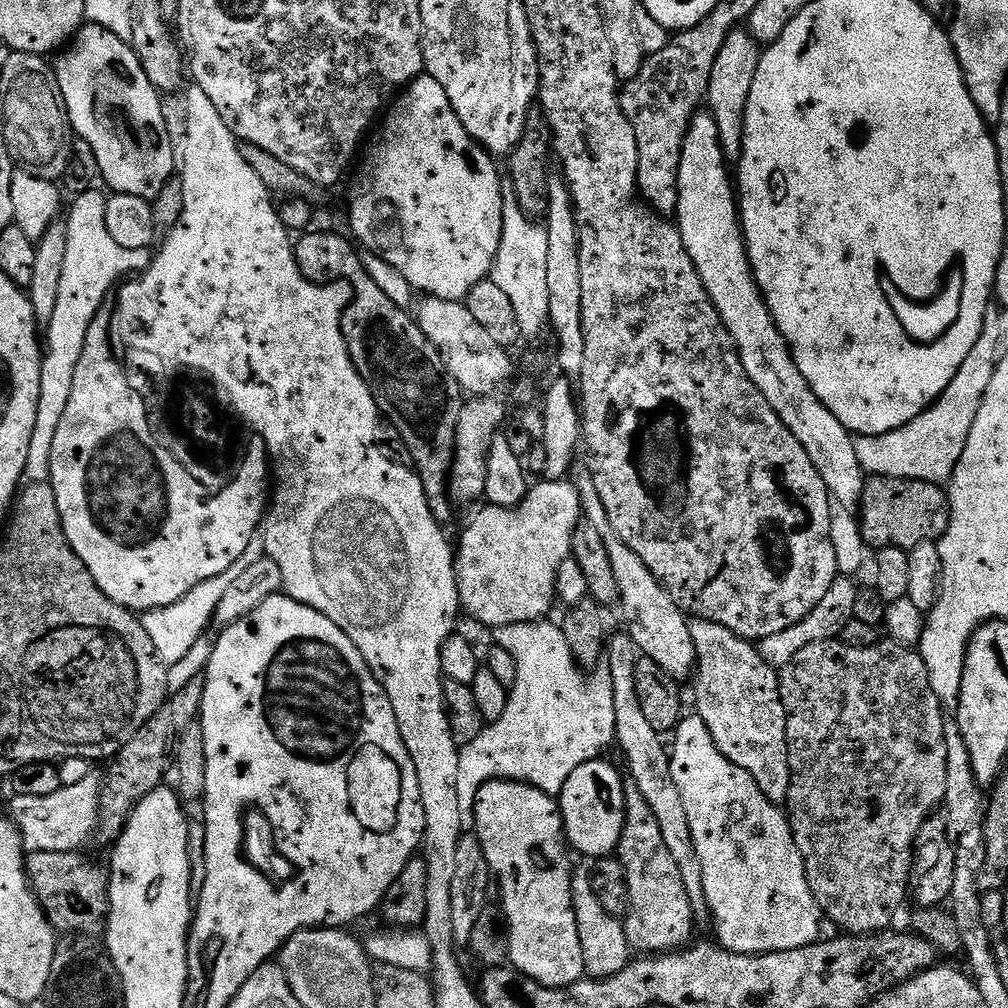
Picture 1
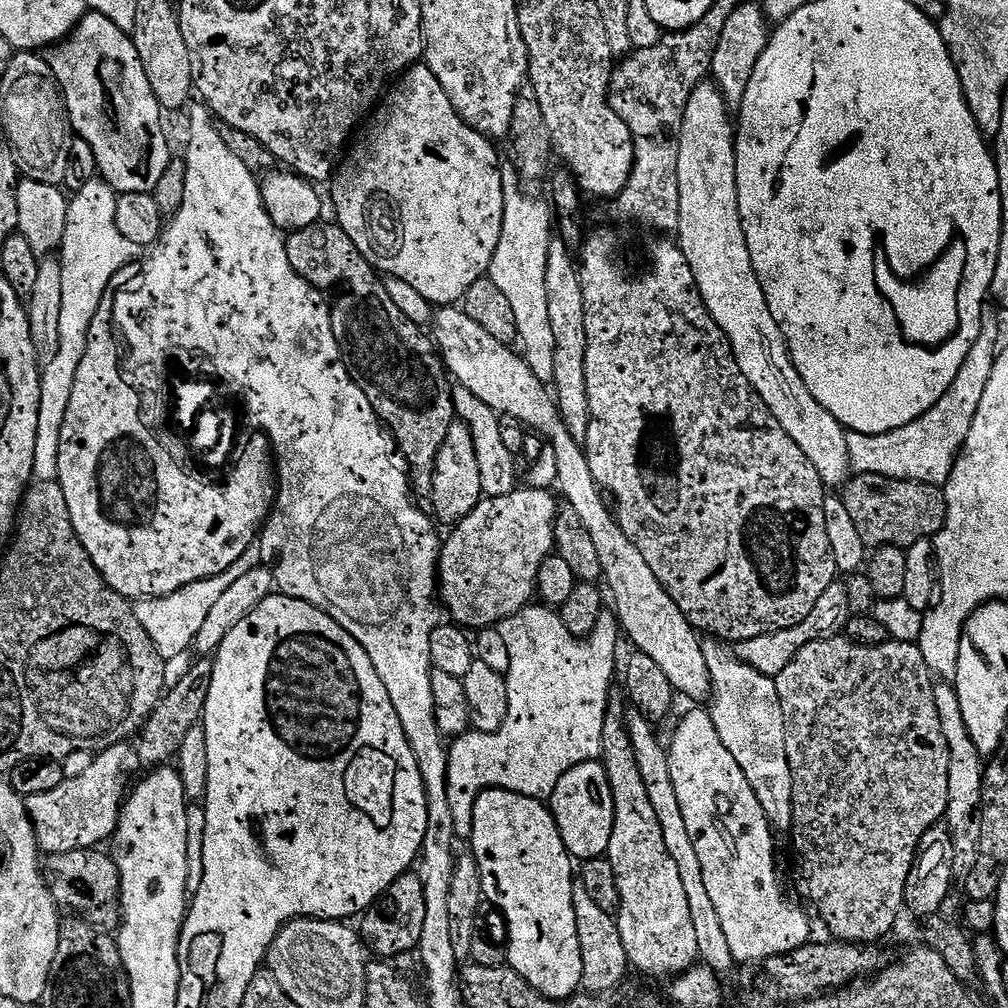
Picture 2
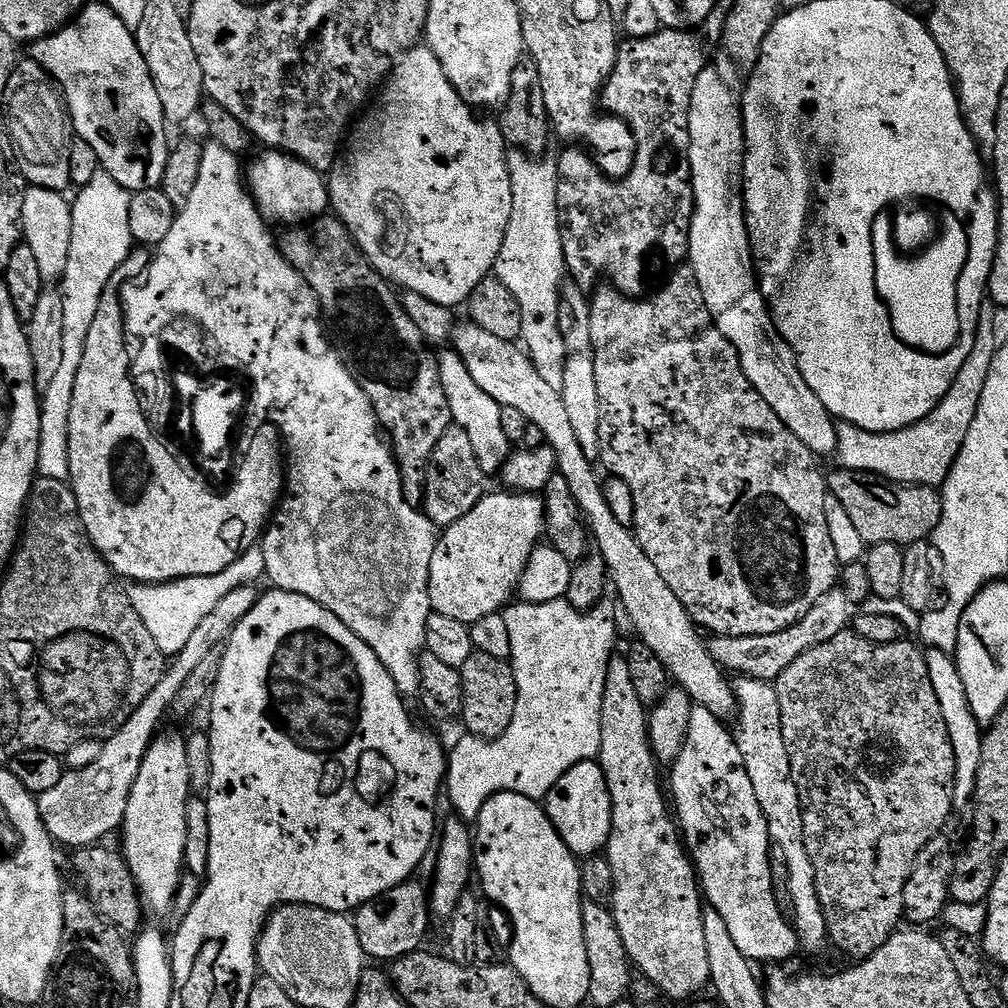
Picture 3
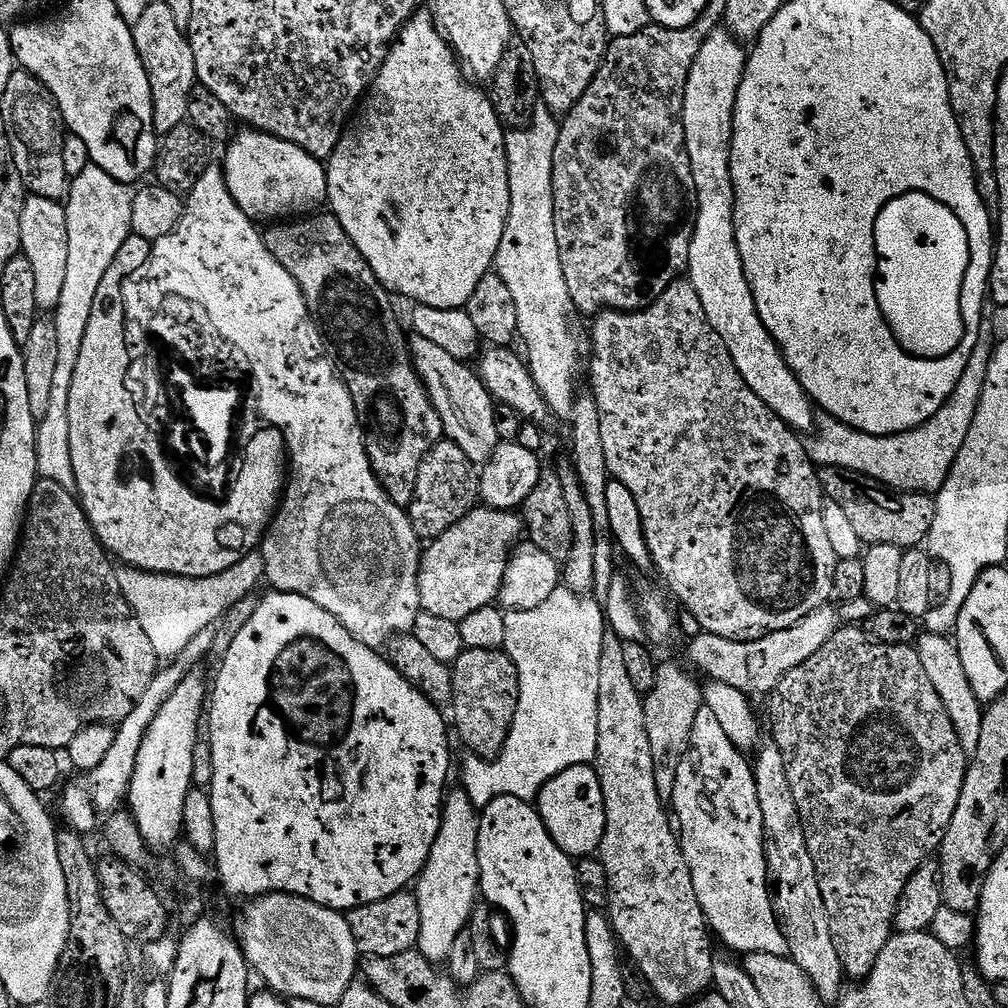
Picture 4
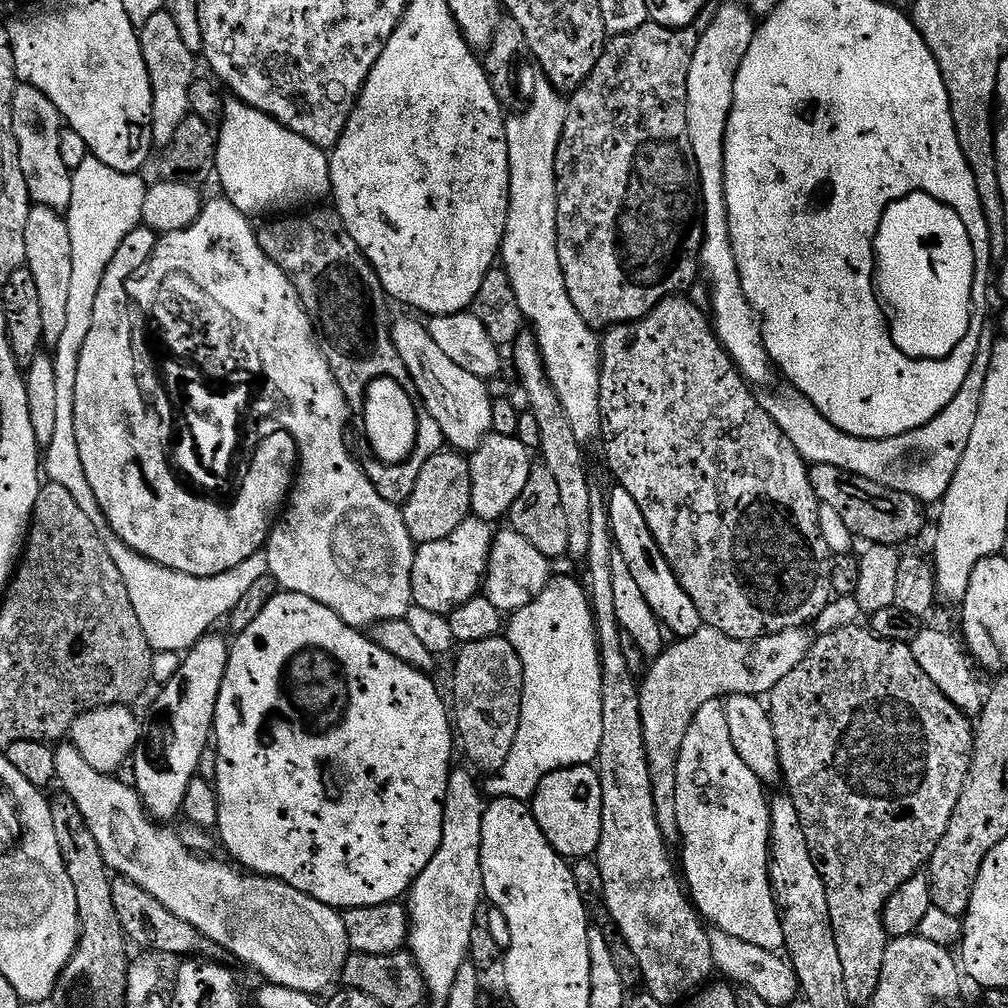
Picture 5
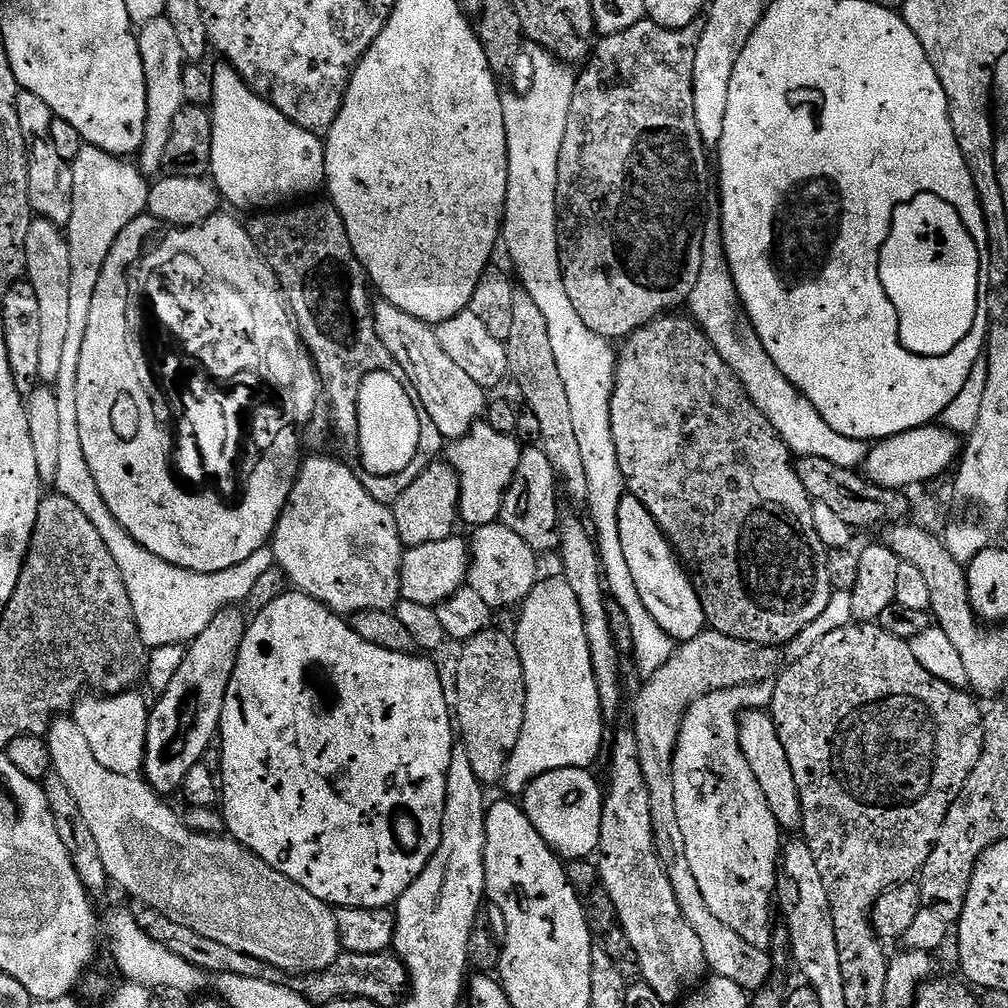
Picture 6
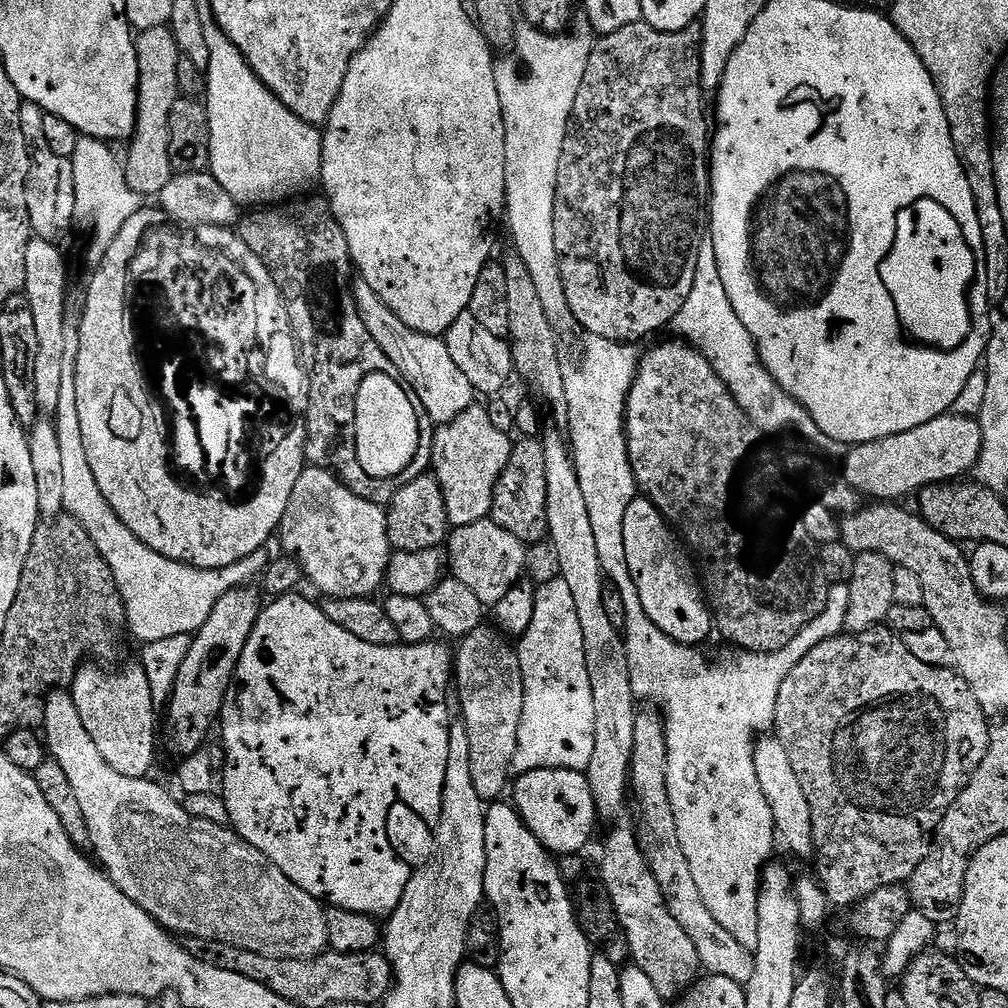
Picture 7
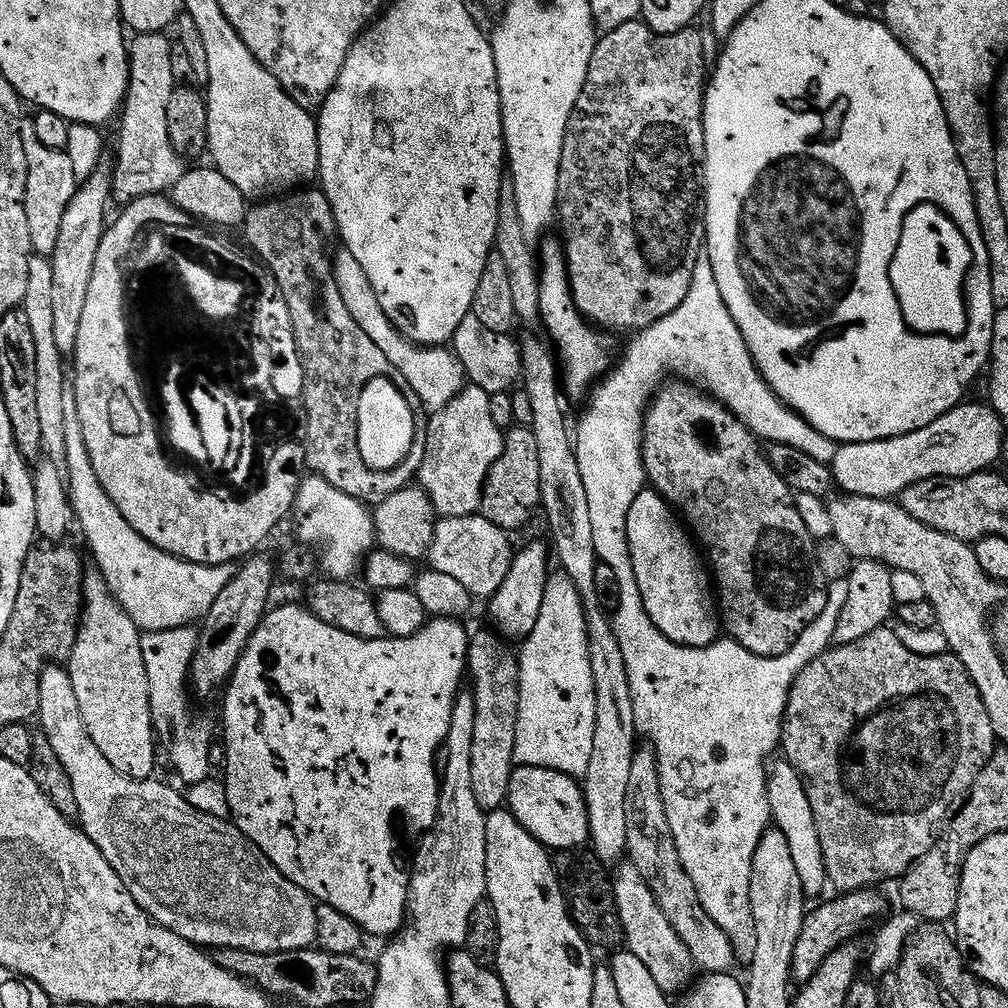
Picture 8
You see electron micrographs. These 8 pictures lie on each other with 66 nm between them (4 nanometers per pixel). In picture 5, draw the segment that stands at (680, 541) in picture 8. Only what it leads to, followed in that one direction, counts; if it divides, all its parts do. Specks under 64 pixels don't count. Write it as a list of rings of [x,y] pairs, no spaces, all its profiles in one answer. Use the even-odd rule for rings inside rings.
[[[616,486],[613,489],[607,497],[612,539],[626,566],[630,566],[630,574],[634,574],[634,582],[638,582],[638,590],[642,590],[642,598],[646,598],[652,613],[669,633],[673,632],[673,637],[683,638],[694,634],[702,626],[698,606],[690,602],[690,594],[682,590],[674,570],[670,570],[670,562],[666,562],[662,550],[654,542],[650,534],[650,526],[646,526],[646,518],[642,510],[638,510],[634,498],[630,498],[630,494],[624,488]]]

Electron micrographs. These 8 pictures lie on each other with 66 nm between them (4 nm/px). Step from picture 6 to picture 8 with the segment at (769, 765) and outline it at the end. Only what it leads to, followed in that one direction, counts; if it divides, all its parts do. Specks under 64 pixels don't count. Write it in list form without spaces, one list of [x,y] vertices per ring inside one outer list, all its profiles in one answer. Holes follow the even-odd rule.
[[[776,758],[768,768],[768,801],[772,811],[771,823],[786,834],[790,845],[790,854],[794,857],[794,866],[798,869],[798,879],[802,882],[805,897],[823,897],[824,888],[829,887],[826,874],[826,858],[822,854],[822,842],[818,842],[818,826],[814,822],[814,810],[810,798],[806,798],[804,779],[794,770],[787,759]],[[780,759],[780,760],[779,760]]]

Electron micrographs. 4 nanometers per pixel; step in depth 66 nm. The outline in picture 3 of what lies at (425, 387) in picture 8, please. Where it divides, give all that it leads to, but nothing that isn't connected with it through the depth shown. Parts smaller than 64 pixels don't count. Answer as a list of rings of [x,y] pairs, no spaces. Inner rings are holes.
[[[455,350],[439,353],[438,363],[440,366],[440,381],[442,390],[446,394],[448,403],[448,414],[451,423],[460,428],[466,438],[470,438],[470,446],[476,455],[476,461],[485,477],[492,478],[492,475],[499,473],[508,461],[510,455],[510,445],[506,434],[502,434],[502,414],[498,402],[490,398],[484,390],[479,389],[474,378],[470,378],[470,370],[462,362],[460,355]]]

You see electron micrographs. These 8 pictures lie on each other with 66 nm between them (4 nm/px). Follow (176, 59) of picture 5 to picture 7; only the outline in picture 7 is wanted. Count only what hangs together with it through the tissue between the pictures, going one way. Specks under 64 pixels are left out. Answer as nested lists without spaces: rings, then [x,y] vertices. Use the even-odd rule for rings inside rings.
[[[168,27],[146,29],[135,37],[138,54],[138,114],[136,129],[127,141],[128,157],[123,157],[124,173],[130,190],[142,198],[159,197],[162,186],[173,178],[170,162],[170,109],[180,96],[178,86],[178,62],[182,59],[178,42]]]

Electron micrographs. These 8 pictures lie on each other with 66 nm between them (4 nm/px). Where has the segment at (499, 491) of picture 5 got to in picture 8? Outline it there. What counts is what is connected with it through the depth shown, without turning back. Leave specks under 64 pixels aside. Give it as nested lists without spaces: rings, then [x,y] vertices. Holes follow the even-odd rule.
[[[466,386],[448,405],[431,413],[418,484],[436,507],[437,517],[462,518],[479,513],[484,483],[490,466],[502,454],[504,437],[490,414],[490,395],[475,386]]]

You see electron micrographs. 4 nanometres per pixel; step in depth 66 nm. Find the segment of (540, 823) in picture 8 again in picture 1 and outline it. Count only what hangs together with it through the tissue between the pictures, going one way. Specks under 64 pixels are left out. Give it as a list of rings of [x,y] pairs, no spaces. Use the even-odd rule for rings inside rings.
[[[607,759],[591,760],[570,778],[566,778],[566,786],[562,786],[558,797],[560,805],[560,816],[564,819],[564,835],[573,853],[581,852],[584,856],[591,858],[603,858],[611,856],[619,849],[620,839],[622,838],[622,826],[624,825],[624,786],[625,777],[620,777],[620,772],[612,764],[607,764]]]

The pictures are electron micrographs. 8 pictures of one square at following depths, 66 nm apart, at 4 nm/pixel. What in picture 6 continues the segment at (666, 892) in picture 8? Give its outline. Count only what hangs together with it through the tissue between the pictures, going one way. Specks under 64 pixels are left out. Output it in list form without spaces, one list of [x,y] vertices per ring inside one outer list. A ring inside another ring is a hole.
[[[705,630],[698,634],[698,638],[683,641],[673,651],[672,657],[643,681],[644,685],[632,704],[630,721],[631,730],[638,742],[638,762],[642,766],[642,778],[646,780],[646,794],[650,796],[650,818],[656,854],[674,890],[678,910],[690,924],[690,930],[694,930],[694,934],[698,934],[698,939],[702,942],[702,954],[706,954],[708,972],[714,976],[730,978],[730,982],[738,982],[738,986],[742,986],[749,994],[767,985],[764,983],[772,976],[772,960],[765,949],[750,946],[750,942],[738,938],[738,934],[734,934],[730,926],[718,922],[718,918],[710,914],[710,906],[706,906],[706,898],[702,898],[702,890],[698,890],[698,882],[690,871],[690,862],[686,862],[682,830],[678,830],[678,814],[674,810],[672,763],[680,724],[684,721],[689,704],[712,692],[764,682],[760,680],[766,679],[768,675],[771,677],[781,667],[780,656],[776,652],[779,651],[772,646],[747,644],[721,632]]]

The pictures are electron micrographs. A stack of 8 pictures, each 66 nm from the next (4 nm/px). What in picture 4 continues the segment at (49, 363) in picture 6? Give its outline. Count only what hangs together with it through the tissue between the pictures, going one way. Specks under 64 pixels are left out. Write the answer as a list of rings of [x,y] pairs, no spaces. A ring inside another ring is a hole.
[[[29,195],[22,206],[22,238],[20,250],[30,258],[34,269],[36,297],[41,313],[51,313],[62,298],[62,286],[66,283],[66,269],[70,259],[70,230],[66,230],[66,210],[58,200]]]

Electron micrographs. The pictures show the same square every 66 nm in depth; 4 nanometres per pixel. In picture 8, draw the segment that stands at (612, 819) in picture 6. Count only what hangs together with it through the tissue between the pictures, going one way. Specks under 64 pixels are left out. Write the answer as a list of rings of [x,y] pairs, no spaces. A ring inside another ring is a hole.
[[[630,862],[621,863],[615,869],[612,889],[618,902],[618,914],[622,918],[627,951],[633,952],[650,969],[650,974],[654,974],[654,982],[662,986],[664,993],[683,993],[697,975],[696,963],[690,958],[690,950],[686,950],[682,938],[678,938],[674,926],[670,926],[666,914],[662,914],[662,906],[658,906],[658,898],[654,898],[650,886],[646,886],[642,874],[638,874]]]

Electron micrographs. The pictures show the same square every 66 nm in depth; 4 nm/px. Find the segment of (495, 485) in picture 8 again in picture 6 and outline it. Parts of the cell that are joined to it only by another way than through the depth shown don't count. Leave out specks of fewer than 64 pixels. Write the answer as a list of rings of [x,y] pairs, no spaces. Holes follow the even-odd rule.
[[[528,446],[521,451],[518,470],[510,482],[504,495],[500,510],[499,523],[506,525],[526,546],[530,546],[537,554],[555,553],[560,546],[560,506],[556,502],[558,481],[554,466],[550,466],[550,458],[546,458],[544,449],[539,446]]]

